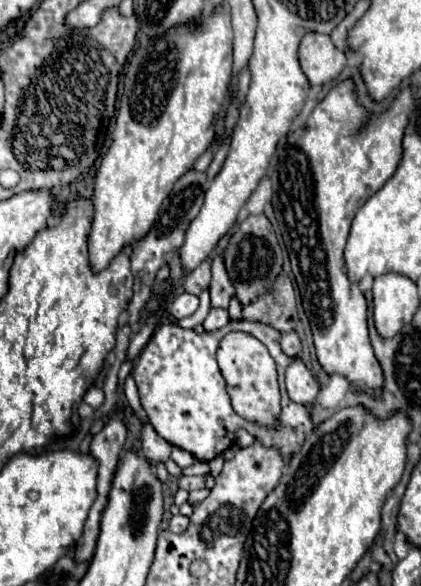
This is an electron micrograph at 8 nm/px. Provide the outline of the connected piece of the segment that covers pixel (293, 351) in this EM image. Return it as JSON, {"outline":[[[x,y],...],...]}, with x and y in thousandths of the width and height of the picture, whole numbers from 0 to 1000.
{"outline":[[[698,561],[684,565],[684,568],[675,568],[675,575],[670,575],[670,599],[679,606],[689,606],[689,609],[698,609],[698,606],[708,606],[717,599],[713,575],[708,575],[708,568]]]}

